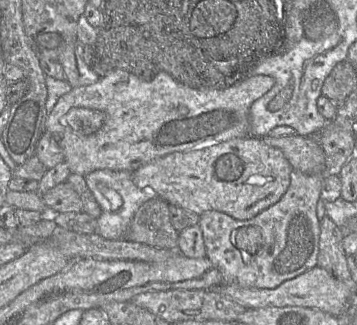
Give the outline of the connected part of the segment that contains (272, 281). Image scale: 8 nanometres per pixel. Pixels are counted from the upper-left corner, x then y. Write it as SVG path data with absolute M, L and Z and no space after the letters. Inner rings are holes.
M293 170L290 185L282 198L249 220L237 220L225 213L207 211L200 215L198 226L202 230L206 258L221 272L224 283L247 288L275 288L286 280L317 266L320 221L316 215L325 175L307 175ZM256 226L262 235L262 248L249 262L231 242L231 233L241 227Z

